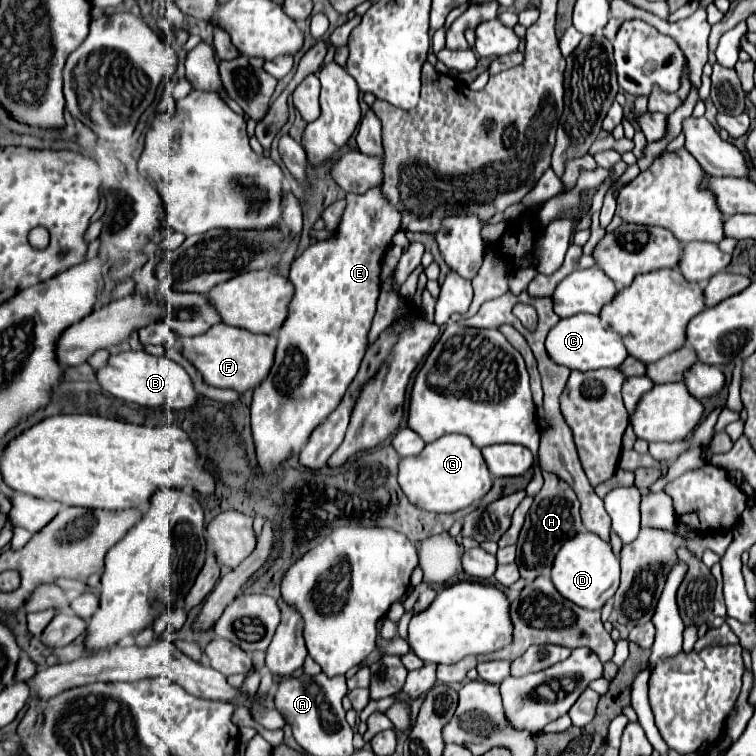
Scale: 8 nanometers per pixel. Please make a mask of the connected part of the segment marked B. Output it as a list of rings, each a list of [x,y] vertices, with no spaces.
[[[144,350],[118,352],[118,354],[110,354],[108,362],[100,370],[94,370],[94,374],[96,374],[98,384],[106,392],[126,402],[134,402],[140,406],[166,404],[176,410],[196,404],[196,392],[192,388],[192,380],[188,378],[186,370],[178,362],[166,356],[152,356],[152,354],[146,354]]]

